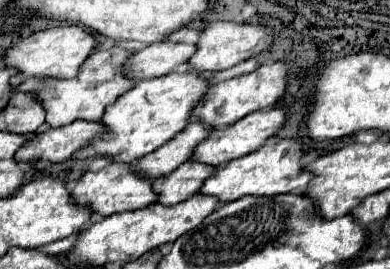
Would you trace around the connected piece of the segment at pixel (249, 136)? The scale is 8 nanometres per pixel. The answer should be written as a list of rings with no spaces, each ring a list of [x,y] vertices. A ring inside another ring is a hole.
[[[282,107],[254,111],[252,115],[246,115],[244,119],[236,121],[234,125],[212,131],[204,141],[200,141],[200,145],[196,145],[196,153],[192,153],[192,159],[218,169],[218,167],[222,167],[224,163],[228,163],[232,159],[244,157],[244,155],[260,149],[282,127],[284,119],[286,119],[286,109],[282,109]]]

